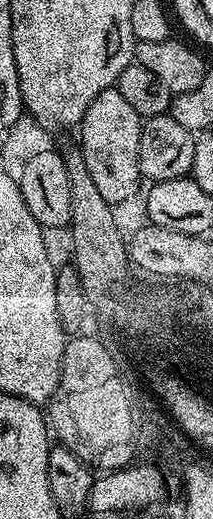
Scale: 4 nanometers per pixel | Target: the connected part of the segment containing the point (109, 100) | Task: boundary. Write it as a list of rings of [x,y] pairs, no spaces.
[[[112,86],[94,98],[86,106],[86,112],[80,124],[82,131],[82,155],[80,162],[92,173],[96,189],[111,205],[132,197],[140,191],[140,133],[143,118],[120,97],[117,86]]]

